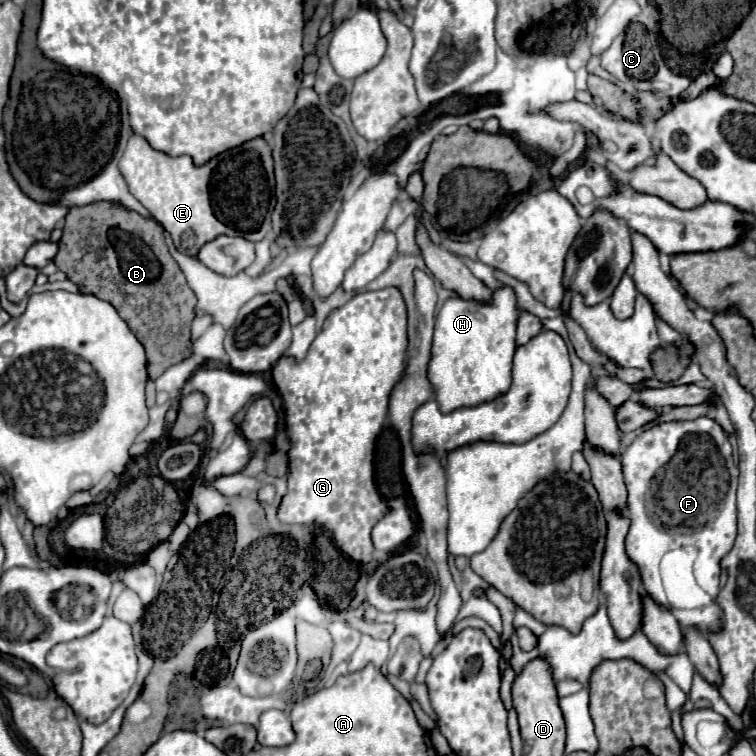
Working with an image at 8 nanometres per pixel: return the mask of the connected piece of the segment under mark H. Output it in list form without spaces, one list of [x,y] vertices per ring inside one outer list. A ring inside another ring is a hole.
[[[510,286],[492,294],[492,304],[464,298],[450,298],[436,314],[432,360],[428,364],[428,380],[436,388],[442,412],[452,408],[478,406],[508,392],[512,382],[512,358],[516,352],[516,296]]]

